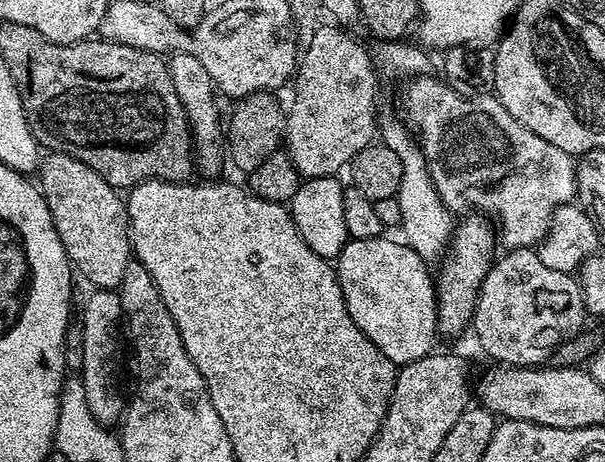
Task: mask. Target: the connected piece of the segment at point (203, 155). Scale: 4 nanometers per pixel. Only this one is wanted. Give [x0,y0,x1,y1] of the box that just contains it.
[168,52,227,179]

